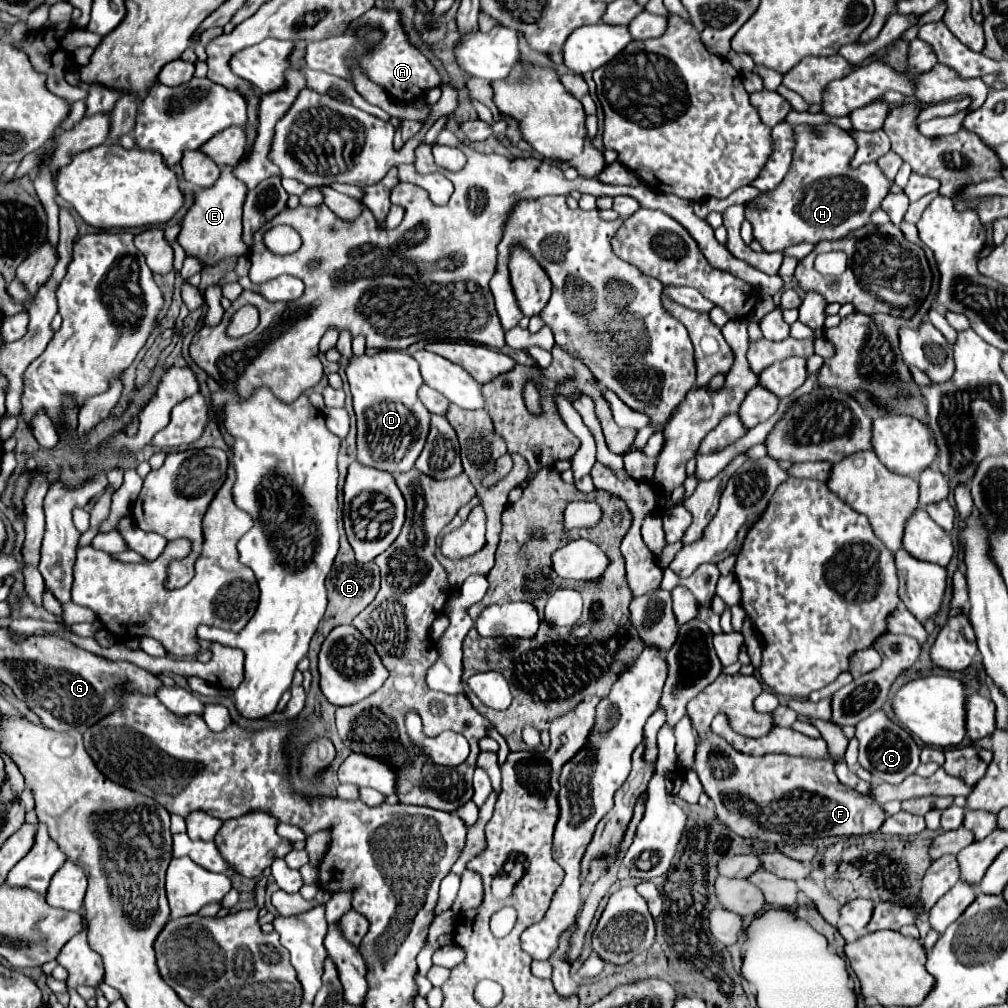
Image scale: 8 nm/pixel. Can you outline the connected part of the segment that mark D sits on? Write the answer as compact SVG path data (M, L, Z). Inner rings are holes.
M383 350L371 358L353 356L347 366L347 378L351 384L359 430L357 460L363 466L371 466L385 472L411 470L425 446L431 416L417 396L419 388L423 386L417 360L405 352L395 350Z

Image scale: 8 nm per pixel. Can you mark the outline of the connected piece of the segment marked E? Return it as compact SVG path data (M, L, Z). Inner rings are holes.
M231 166L221 168L221 176L211 188L199 190L195 194L195 204L187 210L177 242L183 246L185 256L197 258L203 266L215 266L223 258L243 256L247 246L241 238L241 206L248 188L231 174Z

